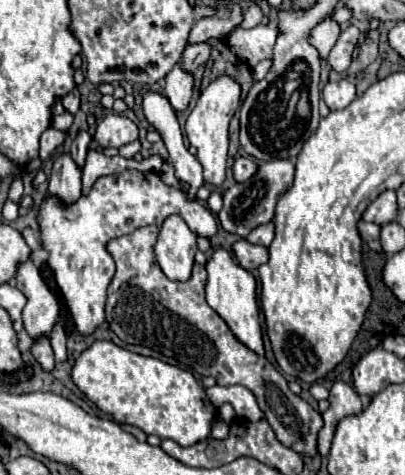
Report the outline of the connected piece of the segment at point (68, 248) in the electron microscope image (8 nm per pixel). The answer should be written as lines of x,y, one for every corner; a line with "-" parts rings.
127,170
119,176
101,176
89,196
81,196
77,204
63,210
55,198
45,198
39,216
43,248
49,252
49,268
55,274
55,282
67,302
73,316
75,330
81,336
89,336
105,320
105,298
107,286
115,274
115,262
105,250
109,238
129,234
141,226
155,224
161,226
171,214
179,214
187,226
205,238
217,234
215,218
209,208
201,206
197,200
189,202
181,190
163,184
155,172

